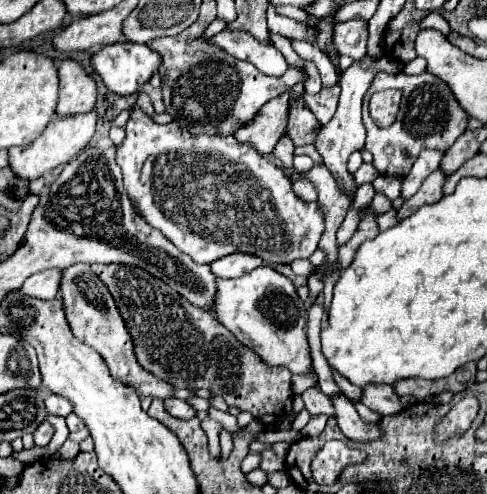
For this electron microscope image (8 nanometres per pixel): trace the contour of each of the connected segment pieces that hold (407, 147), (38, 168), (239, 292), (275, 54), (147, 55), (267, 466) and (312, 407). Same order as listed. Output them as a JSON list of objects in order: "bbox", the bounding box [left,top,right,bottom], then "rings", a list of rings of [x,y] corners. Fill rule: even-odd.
[{"bbox":[362,72,470,178],"rings":[[[376,72],[366,96],[364,96],[364,110],[362,110],[362,118],[364,118],[364,126],[366,126],[366,150],[372,152],[374,160],[374,168],[378,174],[384,176],[398,176],[404,178],[416,156],[424,150],[424,148],[434,148],[440,152],[446,152],[456,138],[468,128],[468,120],[470,116],[464,112],[464,108],[460,108],[458,100],[452,96],[452,90],[448,86],[444,86],[444,82],[436,76],[432,76],[430,72],[418,74],[418,76],[408,76],[408,74],[386,74],[386,72]],[[386,88],[400,88],[402,90],[402,118],[396,118],[396,122],[392,126],[388,126],[385,130],[380,130],[380,126],[376,126],[368,114],[368,100],[374,92],[378,90],[386,90]]]},{"bbox":[8,110,96,180],"rings":[[[94,110],[88,114],[70,116],[70,118],[56,118],[56,120],[48,122],[48,128],[32,144],[28,144],[24,148],[8,148],[8,166],[14,172],[14,176],[18,176],[22,180],[36,180],[36,178],[44,176],[46,172],[58,168],[60,164],[70,162],[90,142],[94,130],[96,130],[96,112]]]},{"bbox":[208,266,312,374],"rings":[[[260,266],[234,280],[216,280],[216,300],[208,312],[212,312],[216,320],[236,336],[236,340],[252,348],[264,364],[286,366],[292,374],[312,372],[304,302],[298,298],[294,284],[270,266]]]},{"bbox":[212,30,288,76],"rings":[[[222,30],[212,42],[230,56],[254,64],[266,76],[282,76],[288,68],[288,62],[272,44],[258,42],[250,32]]]},{"bbox":[90,42,160,96],"rings":[[[116,42],[116,44],[102,46],[98,52],[94,52],[90,64],[110,92],[128,96],[128,94],[136,94],[150,80],[150,76],[156,74],[156,68],[160,66],[160,56],[154,50],[150,50],[146,44]]]},{"bbox":[260,450,284,472],"rings":[[[264,450],[262,452],[262,464],[260,464],[260,468],[266,470],[266,472],[284,470],[284,458],[276,456],[276,452],[272,452],[272,450]]]},{"bbox":[302,386,334,416],"rings":[[[318,386],[314,388],[308,388],[304,394],[302,394],[302,400],[306,404],[306,410],[310,412],[310,416],[318,416],[318,414],[326,414],[326,416],[334,416],[334,406],[332,406],[332,400],[328,396],[324,396],[320,392]]]}]

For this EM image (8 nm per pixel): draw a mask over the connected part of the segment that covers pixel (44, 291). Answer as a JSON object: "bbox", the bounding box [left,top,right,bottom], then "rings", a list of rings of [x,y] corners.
{"bbox":[20,268,60,300],"rings":[[[52,268],[52,270],[44,270],[38,274],[32,274],[24,286],[20,288],[20,292],[24,296],[32,296],[32,298],[40,298],[40,300],[52,300],[58,296],[58,286],[60,286],[60,270]]]}

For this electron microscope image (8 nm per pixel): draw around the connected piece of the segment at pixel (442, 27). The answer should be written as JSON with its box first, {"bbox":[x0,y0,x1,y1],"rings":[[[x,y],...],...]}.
{"bbox":[422,12,450,36],"rings":[[[438,12],[428,14],[428,16],[422,20],[422,28],[434,28],[434,30],[442,32],[444,36],[450,34],[450,26],[448,26],[448,22],[446,22]]]}

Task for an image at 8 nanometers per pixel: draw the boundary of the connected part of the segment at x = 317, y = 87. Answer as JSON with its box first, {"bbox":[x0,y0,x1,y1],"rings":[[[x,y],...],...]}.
{"bbox":[304,60,322,95],"rings":[[[306,60],[304,70],[307,75],[307,80],[304,83],[305,91],[310,95],[317,94],[322,89],[322,82],[315,64],[310,60]]]}

